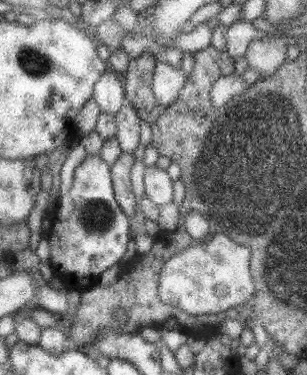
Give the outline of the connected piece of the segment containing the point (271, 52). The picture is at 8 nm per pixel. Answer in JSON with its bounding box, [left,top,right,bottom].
[244,35,287,78]

